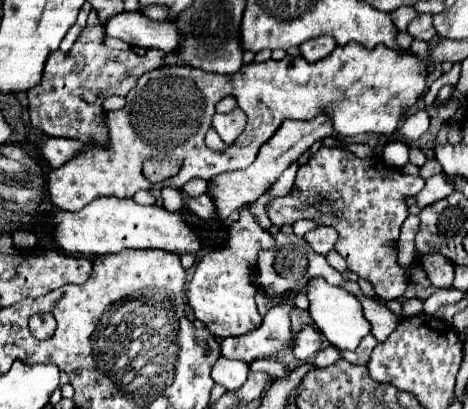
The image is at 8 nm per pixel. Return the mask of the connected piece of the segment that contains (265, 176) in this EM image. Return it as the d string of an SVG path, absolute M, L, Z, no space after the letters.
M318 115L312 121L292 121L292 119L284 121L282 127L278 129L278 133L274 133L274 137L266 145L262 145L256 161L250 167L246 167L242 171L220 173L218 177L214 177L208 183L208 193L210 193L210 197L214 197L214 203L218 207L218 219L226 221L234 209L240 209L240 207L248 205L250 201L256 201L260 195L264 195L268 191L268 187L284 173L284 169L306 151L306 147L312 147L314 141L330 137L332 133L334 131L332 131L332 125L326 115Z

